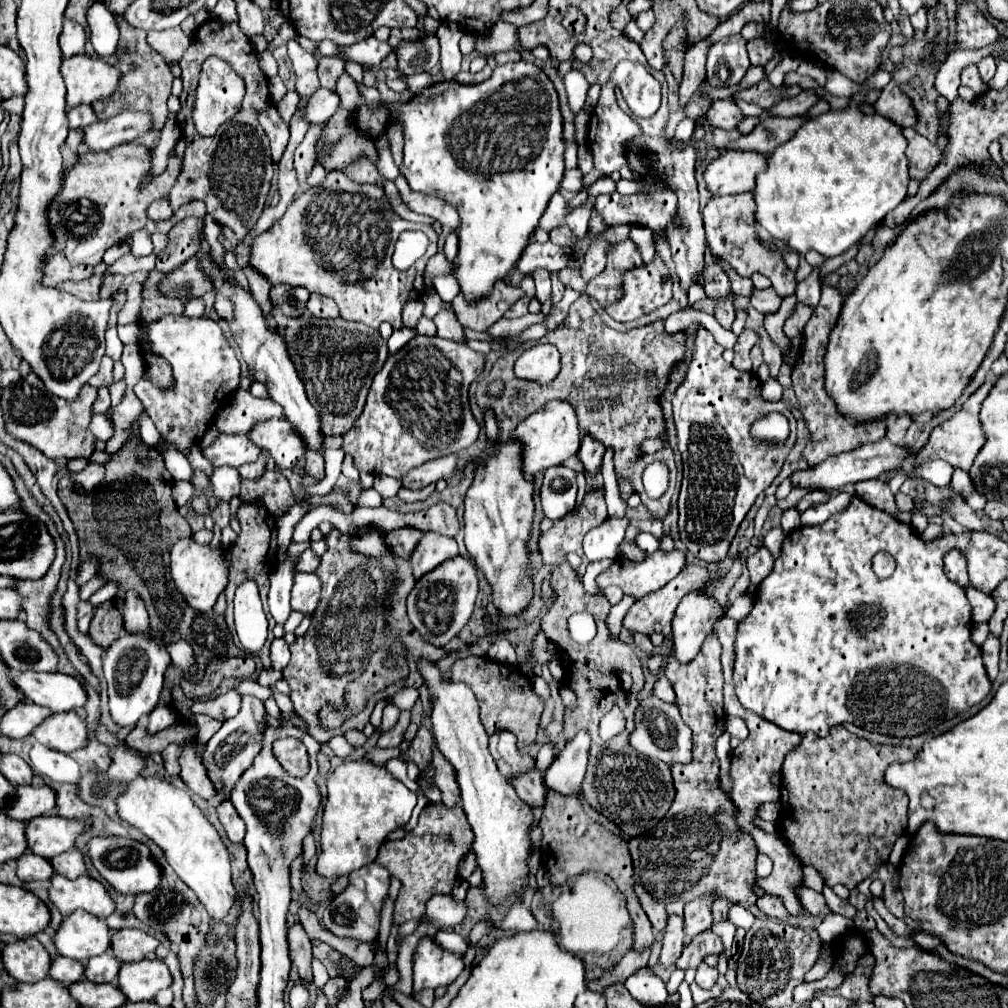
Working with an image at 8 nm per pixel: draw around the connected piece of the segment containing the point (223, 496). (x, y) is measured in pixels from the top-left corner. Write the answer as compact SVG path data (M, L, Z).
M220 466L212 474L212 488L218 500L230 500L240 492L240 472L230 466Z

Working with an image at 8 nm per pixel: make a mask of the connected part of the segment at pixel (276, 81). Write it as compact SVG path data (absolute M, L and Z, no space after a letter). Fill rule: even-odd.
M274 76L272 80L270 80L270 98L272 98L272 102L276 104L276 102L280 102L284 96L286 96L286 86L284 86L284 82L280 80L280 76Z

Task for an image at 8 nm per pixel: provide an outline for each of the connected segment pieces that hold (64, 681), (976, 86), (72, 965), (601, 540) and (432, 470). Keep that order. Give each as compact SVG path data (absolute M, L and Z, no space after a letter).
M22 672L12 682L26 694L34 704L46 706L52 712L68 712L82 708L88 700L84 686L70 674L64 672Z
M970 64L970 66L966 66L962 70L962 86L972 88L976 92L976 96L988 90L986 84L980 84L980 74L978 74L978 66L976 64Z
M56 958L54 962L52 962L52 966L50 966L50 978L54 978L54 980L58 980L58 982L62 982L64 986L70 986L70 984L74 984L74 982L80 982L80 980L84 980L86 976L84 976L84 964L82 962L74 962L72 958Z
M608 518L606 522L602 522L602 526L592 528L584 538L584 554L586 554L588 562L616 558L628 524L630 524L628 518L624 518L624 520Z
M450 454L450 456L438 458L438 460L430 460L418 468L410 470L410 474L406 474L402 478L402 486L418 490L418 488L438 482L440 478L448 480L450 476L458 474L458 470L460 470L460 458L456 454Z

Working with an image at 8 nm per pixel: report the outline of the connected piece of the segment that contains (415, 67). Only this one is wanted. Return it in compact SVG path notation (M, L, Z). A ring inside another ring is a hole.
M420 36L418 40L402 42L396 48L396 56L398 56L398 70L402 74L416 74L416 72L432 74L440 58L438 38Z

